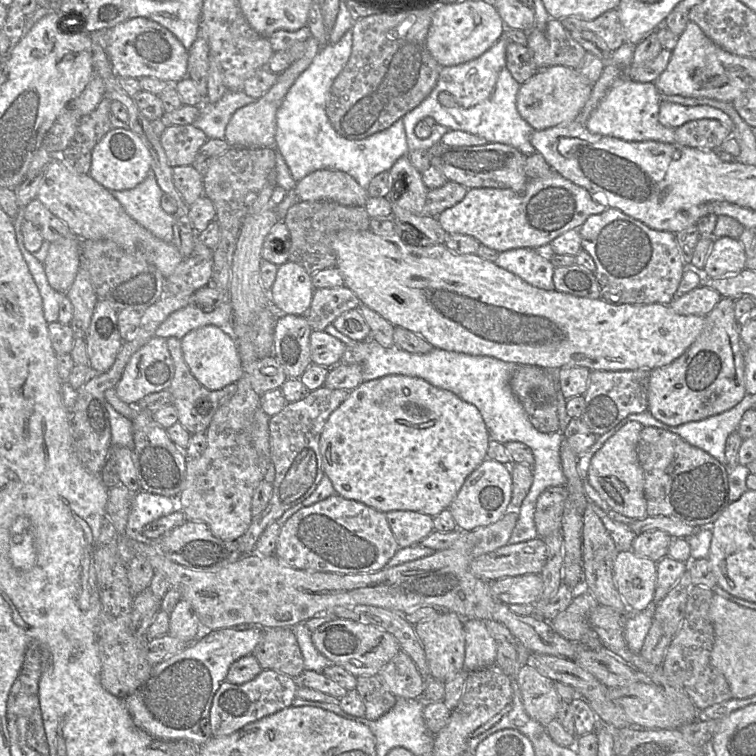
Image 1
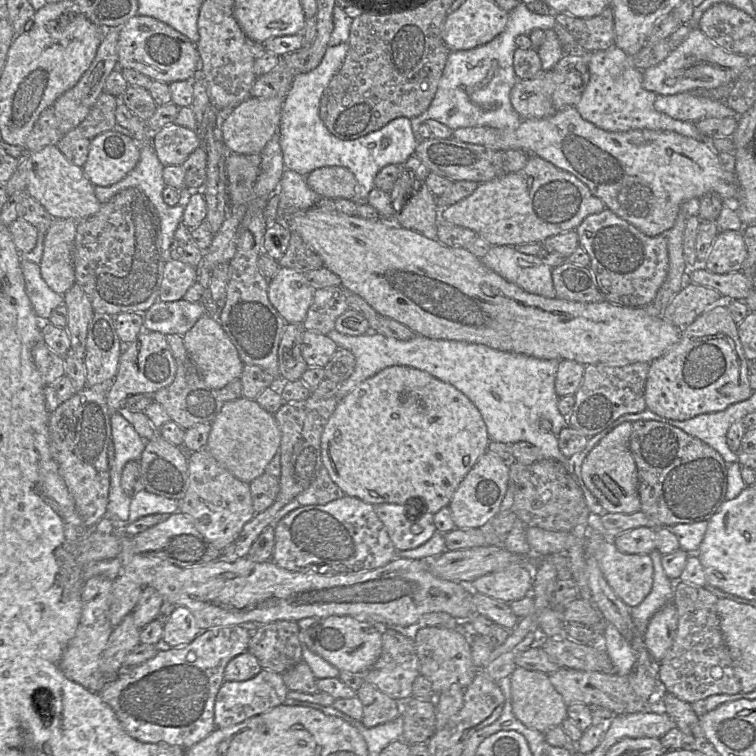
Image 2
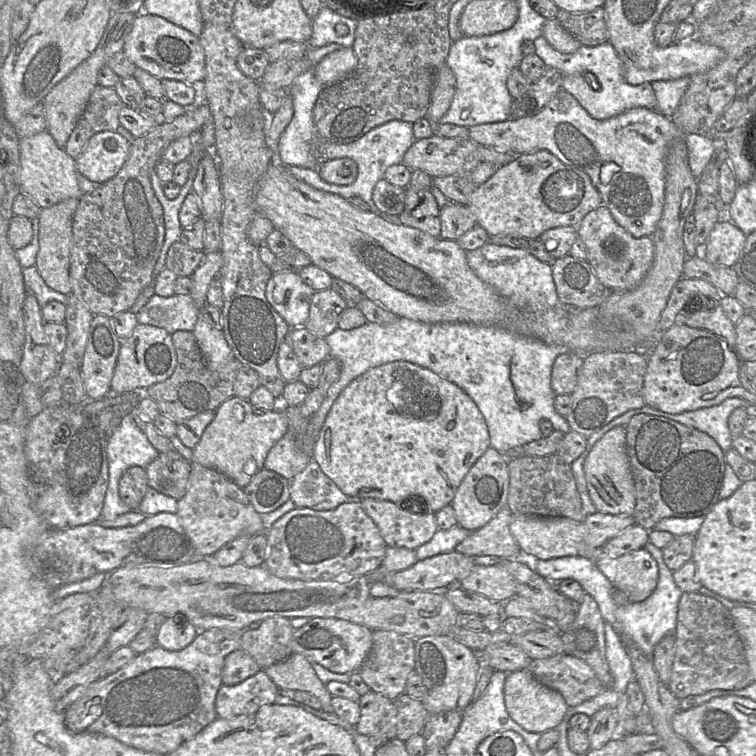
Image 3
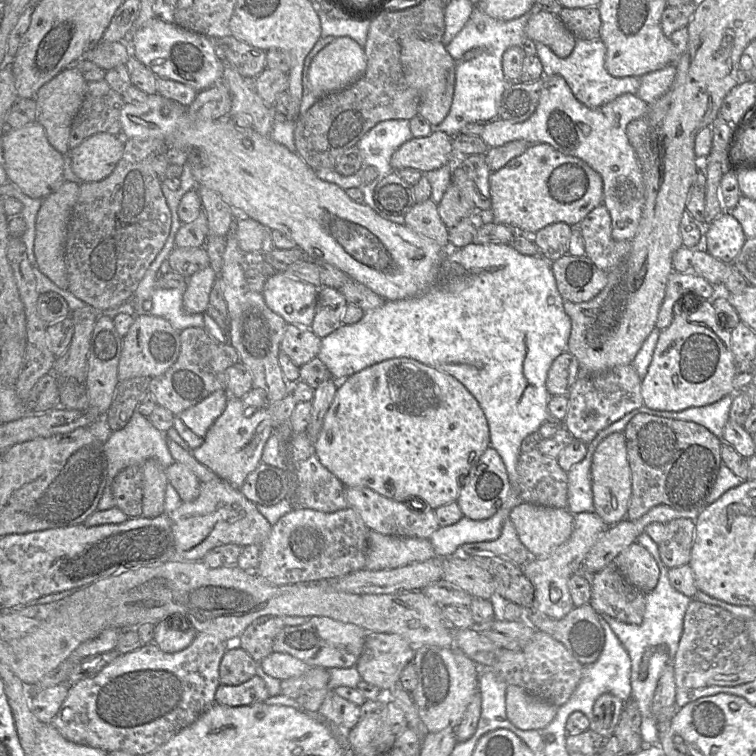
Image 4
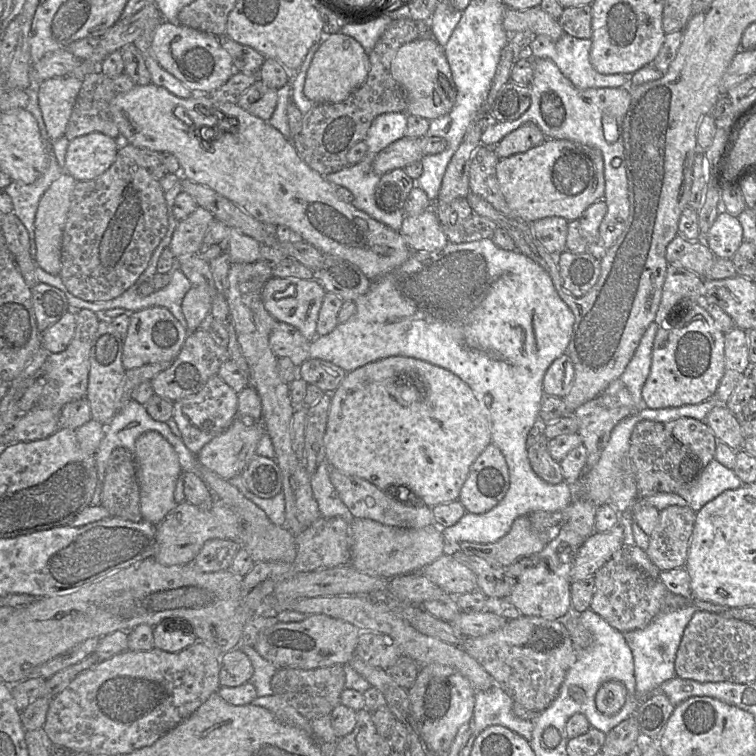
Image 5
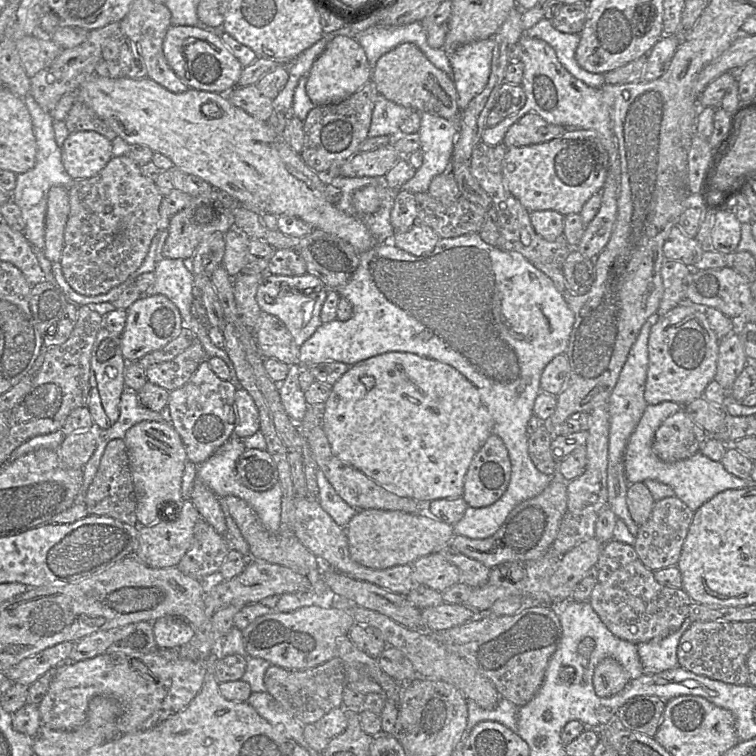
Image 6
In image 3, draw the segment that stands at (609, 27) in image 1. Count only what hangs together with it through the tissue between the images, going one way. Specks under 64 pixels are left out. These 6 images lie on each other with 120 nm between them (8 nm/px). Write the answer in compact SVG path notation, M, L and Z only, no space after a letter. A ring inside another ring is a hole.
M603 7L582 13L570 13L559 9L555 18L581 45L598 46L608 42L608 30Z

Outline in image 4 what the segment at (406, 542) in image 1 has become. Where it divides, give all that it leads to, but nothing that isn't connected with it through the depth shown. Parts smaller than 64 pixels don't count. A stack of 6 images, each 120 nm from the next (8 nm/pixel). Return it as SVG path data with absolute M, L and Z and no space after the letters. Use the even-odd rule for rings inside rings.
M345 487L345 497L350 505L362 518L365 525L372 531L383 535L429 539L440 526L435 512L426 506L403 504L386 498L366 487Z

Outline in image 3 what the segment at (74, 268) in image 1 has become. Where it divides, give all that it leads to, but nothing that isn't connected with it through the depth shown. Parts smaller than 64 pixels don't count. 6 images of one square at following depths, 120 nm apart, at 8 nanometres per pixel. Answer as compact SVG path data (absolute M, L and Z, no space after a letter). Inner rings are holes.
M67 198L49 208L42 208L38 216L39 250L35 266L47 286L57 292L67 295L72 293L70 282L70 251L73 239L73 218L79 200L80 198Z

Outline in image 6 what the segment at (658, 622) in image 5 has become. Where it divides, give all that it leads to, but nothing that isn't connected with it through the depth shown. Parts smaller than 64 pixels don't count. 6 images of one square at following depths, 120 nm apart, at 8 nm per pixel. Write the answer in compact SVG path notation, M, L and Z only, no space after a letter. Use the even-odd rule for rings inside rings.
M689 616L681 627L664 638L655 638L637 645L638 655L645 674L657 674L678 666L677 646L681 636L691 625Z

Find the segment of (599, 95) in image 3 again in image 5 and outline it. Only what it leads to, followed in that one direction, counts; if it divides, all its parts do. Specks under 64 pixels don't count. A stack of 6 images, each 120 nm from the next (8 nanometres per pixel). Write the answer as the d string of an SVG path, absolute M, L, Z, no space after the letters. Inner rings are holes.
M564 32L557 41L552 41L544 35L538 35L530 45L532 47L533 58L553 61L561 73L579 89L617 88L626 87L629 84L629 76L623 74L601 74L593 68L590 62L591 39L575 38Z

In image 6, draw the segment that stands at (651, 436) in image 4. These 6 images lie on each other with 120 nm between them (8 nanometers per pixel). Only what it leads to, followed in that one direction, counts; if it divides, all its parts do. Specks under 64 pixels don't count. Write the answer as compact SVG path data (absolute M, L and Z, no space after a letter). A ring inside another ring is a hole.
M683 410L666 418L655 432L652 449L664 462L676 462L700 453L709 435Z

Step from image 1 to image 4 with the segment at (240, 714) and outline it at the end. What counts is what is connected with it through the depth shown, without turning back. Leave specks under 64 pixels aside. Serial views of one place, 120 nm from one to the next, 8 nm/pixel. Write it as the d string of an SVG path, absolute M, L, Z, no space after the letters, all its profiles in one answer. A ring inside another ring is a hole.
M256 674L240 685L221 683L215 694L215 701L222 705L236 707L264 702L269 696L265 681Z

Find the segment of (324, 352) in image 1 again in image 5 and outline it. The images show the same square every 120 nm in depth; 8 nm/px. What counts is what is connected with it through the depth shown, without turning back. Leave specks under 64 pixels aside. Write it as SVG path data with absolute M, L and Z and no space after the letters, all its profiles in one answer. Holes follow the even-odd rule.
M276 321L276 324L269 337L269 346L276 357L287 357L298 368L304 361L310 358L311 340L306 339L294 326Z

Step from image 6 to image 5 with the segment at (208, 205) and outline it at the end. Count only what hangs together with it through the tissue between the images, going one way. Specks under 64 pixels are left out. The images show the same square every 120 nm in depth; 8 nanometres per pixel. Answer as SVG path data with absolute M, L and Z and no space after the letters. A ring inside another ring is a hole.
M200 206L187 218L178 221L169 246L175 258L198 253L204 236L214 221L213 214Z

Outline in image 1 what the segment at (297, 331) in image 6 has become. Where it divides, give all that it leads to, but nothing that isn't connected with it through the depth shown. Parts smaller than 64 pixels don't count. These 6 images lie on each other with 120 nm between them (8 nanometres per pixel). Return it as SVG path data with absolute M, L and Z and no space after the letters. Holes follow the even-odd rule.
M287 261L278 266L269 291L271 305L279 314L305 315L314 290L310 274L301 265Z

